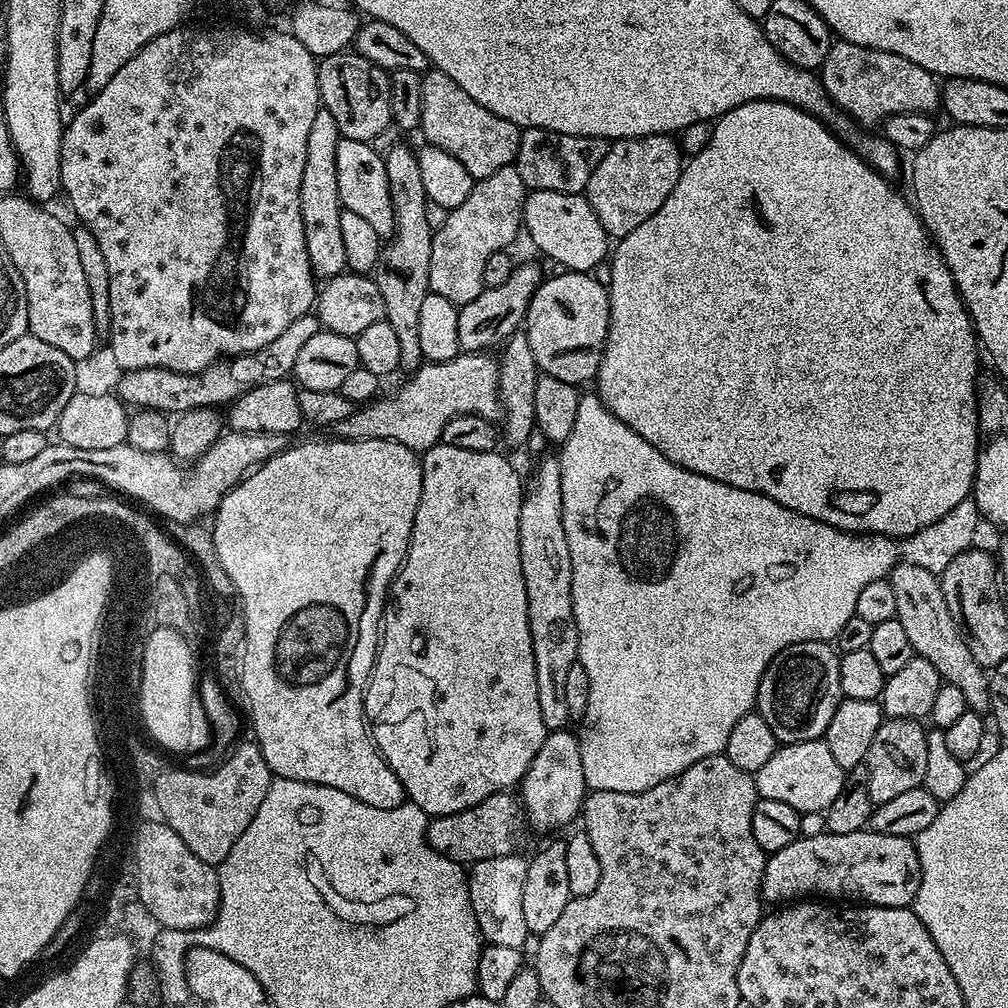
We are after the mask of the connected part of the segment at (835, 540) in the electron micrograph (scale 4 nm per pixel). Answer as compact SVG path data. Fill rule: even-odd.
M581 395L578 410L574 414L574 430L570 430L568 437L559 445L558 459L562 472L562 526L566 530L566 546L570 546L574 622L578 626L578 662L590 680L590 698L586 702L586 714L582 721L584 729L578 732L582 774L589 789L594 792L650 790L650 786L658 786L658 782L666 782L666 778L682 774L682 770L694 766L694 762L702 762L702 758L721 755L738 718L756 708L762 674L766 674L777 654L807 640L828 642L836 637L843 624L850 622L850 618L856 615L859 592L870 582L885 579L901 563L900 552L907 563L937 574L942 573L946 566L950 566L950 558L973 547L976 527L982 524L975 499L969 498L958 502L958 506L954 506L954 510L950 510L950 514L938 522L901 539L899 543L890 536L843 532L826 522L806 518L806 514L798 514L774 502L774 498L726 486L726 482L706 478L670 462L670 458L654 450L654 446L650 446L642 434L630 430L630 426L614 418L612 411L600 401L599 395L591 395Z

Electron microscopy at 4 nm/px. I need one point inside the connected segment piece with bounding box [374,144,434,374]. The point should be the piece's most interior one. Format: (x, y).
(403, 273)

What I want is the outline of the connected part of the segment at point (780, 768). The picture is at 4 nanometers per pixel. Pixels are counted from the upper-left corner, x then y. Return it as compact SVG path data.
M824 739L807 740L801 744L786 744L777 747L776 753L758 770L756 777L756 794L759 799L786 802L786 806L794 806L798 813L827 813L830 802L838 798L844 785L846 769L838 766L838 762L830 755L830 746Z

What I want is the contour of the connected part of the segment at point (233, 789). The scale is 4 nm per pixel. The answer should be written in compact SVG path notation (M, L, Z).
M240 742L213 772L187 772L184 768L164 770L156 782L156 803L160 807L159 819L190 846L190 851L202 858L202 862L219 866L234 850L234 842L242 838L250 818L258 814L266 790L274 779L266 758L262 758L260 745L255 742Z

